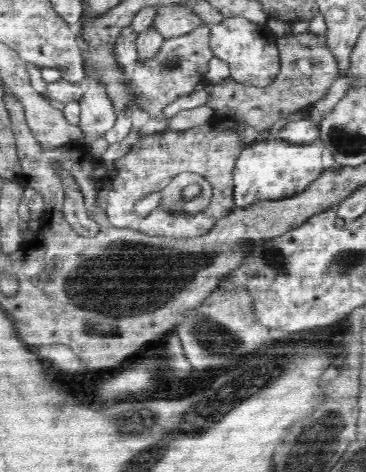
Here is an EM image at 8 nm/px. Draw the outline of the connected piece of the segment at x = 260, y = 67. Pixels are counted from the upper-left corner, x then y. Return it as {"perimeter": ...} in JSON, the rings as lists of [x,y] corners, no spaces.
{"perimeter":[[[232,16],[209,27],[209,47],[213,56],[229,64],[233,80],[251,86],[268,87],[276,79],[280,71],[280,56],[275,41],[277,36],[265,24],[251,22],[242,16]]]}

